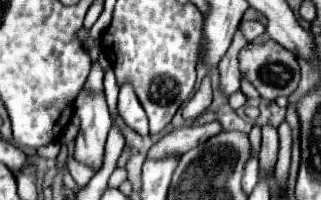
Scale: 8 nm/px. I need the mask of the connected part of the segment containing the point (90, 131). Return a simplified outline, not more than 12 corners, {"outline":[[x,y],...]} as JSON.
{"outline":[[83,89],[75,157],[101,165],[111,127],[105,93]]}

